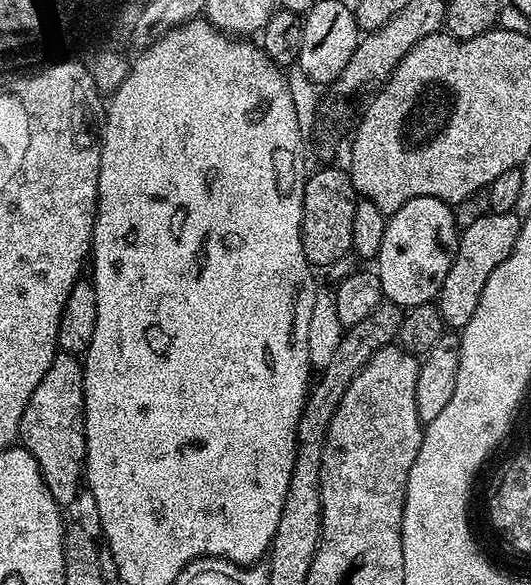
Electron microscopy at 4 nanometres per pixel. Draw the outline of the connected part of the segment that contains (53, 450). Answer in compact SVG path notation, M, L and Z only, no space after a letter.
M56 352L53 363L49 363L49 371L41 375L41 383L37 383L37 391L29 399L25 407L25 415L19 424L18 440L22 448L27 449L37 459L41 467L41 475L45 479L45 487L49 487L49 495L60 507L71 507L77 499L81 486L85 481L87 463L87 436L83 422L85 407L85 391L83 390L83 363L74 353Z

